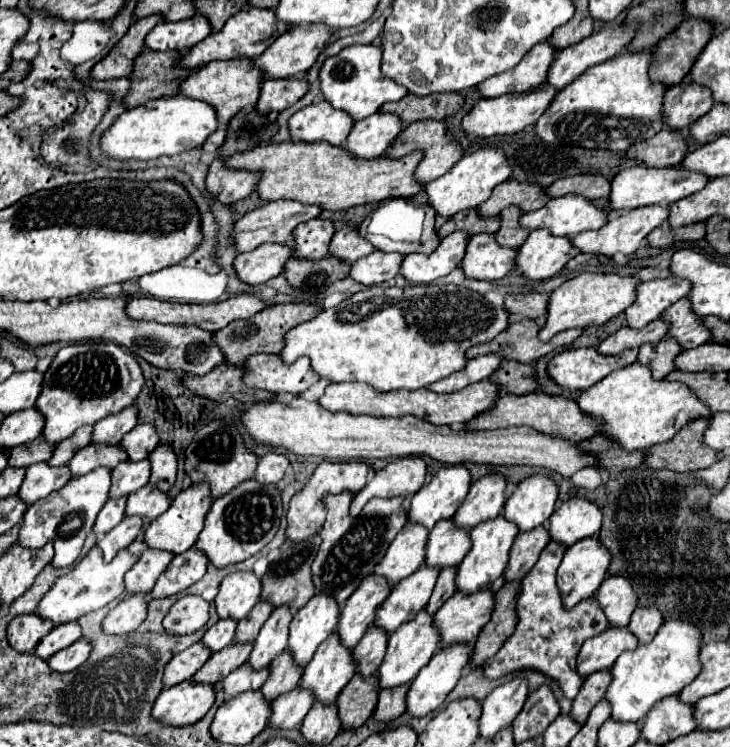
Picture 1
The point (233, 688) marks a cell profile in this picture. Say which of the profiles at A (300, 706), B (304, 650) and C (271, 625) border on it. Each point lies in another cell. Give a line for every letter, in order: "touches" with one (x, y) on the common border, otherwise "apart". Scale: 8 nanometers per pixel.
A: apart
B: apart
C: touches (255, 669)

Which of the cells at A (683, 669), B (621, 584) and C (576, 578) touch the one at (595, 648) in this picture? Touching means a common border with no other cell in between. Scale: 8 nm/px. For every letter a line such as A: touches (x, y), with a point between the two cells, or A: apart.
A: touches (621, 654)
B: touches (616, 628)
C: apart

